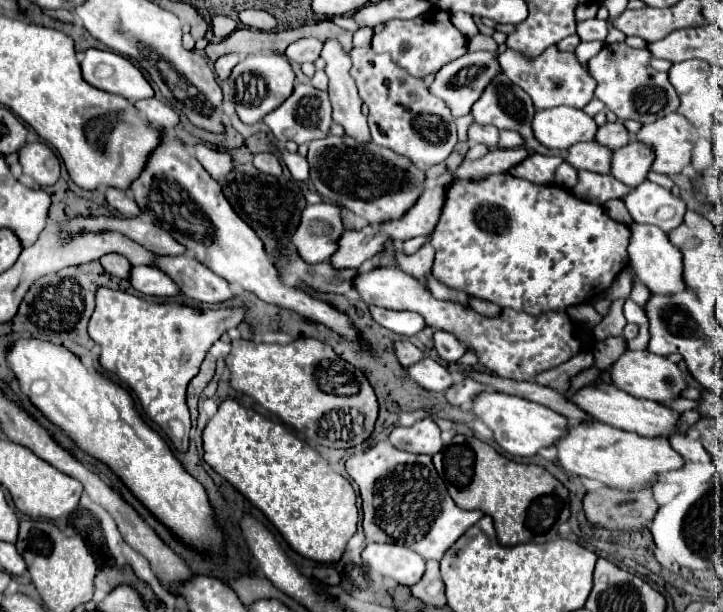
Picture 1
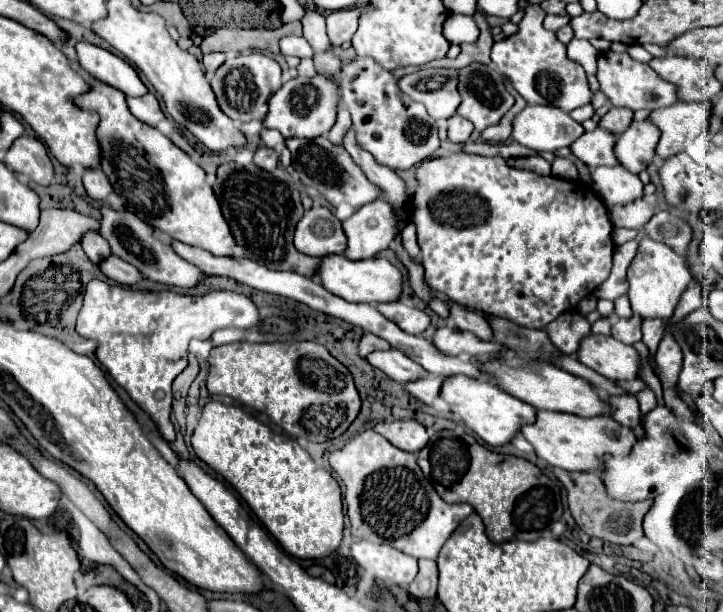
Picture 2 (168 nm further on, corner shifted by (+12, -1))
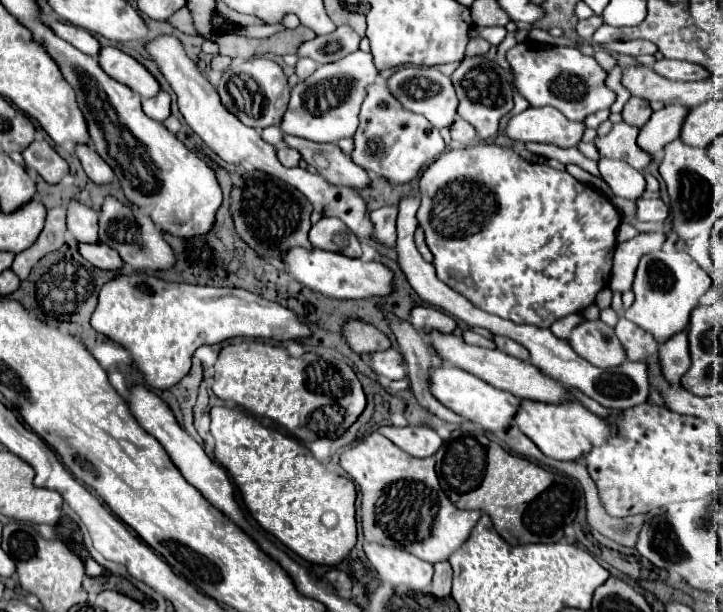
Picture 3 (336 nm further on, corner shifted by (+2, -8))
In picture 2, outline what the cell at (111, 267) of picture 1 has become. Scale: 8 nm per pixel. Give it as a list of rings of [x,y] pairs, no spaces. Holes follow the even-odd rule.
[[[88,232],[84,238],[82,238],[82,248],[86,252],[86,256],[94,262],[94,264],[100,264],[100,260],[106,260],[112,252],[108,248],[108,242],[96,234],[96,232]]]

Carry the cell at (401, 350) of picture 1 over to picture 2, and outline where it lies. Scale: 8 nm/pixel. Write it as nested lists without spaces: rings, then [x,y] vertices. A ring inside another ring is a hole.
[[[366,332],[362,336],[362,340],[360,340],[360,356],[366,358],[374,350],[388,350],[388,342],[382,340],[382,338],[378,338],[378,336],[374,336],[374,334]]]

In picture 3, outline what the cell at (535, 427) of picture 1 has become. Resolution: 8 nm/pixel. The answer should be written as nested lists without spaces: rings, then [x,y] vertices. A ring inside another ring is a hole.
[[[434,365],[430,369],[430,391],[432,395],[442,403],[446,405],[448,409],[452,409],[454,413],[482,425],[484,429],[488,431],[506,431],[510,427],[510,421],[512,417],[516,415],[518,411],[518,397],[514,397],[512,393],[508,391],[502,391],[502,389],[496,389],[492,387],[490,383],[474,377],[472,373],[464,371],[464,369],[458,369],[458,367],[452,367],[452,365]]]

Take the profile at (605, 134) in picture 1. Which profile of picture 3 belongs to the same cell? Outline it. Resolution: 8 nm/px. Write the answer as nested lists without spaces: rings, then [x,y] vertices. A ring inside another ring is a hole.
[[[630,97],[622,111],[624,121],[634,127],[642,127],[650,119],[650,115],[652,115],[652,109],[646,103],[646,99],[636,99],[636,97]]]

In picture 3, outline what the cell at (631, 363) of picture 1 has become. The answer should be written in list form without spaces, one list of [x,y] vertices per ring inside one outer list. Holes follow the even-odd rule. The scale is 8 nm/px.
[[[582,321],[568,337],[570,347],[596,367],[616,367],[626,359],[616,333],[602,321]]]

